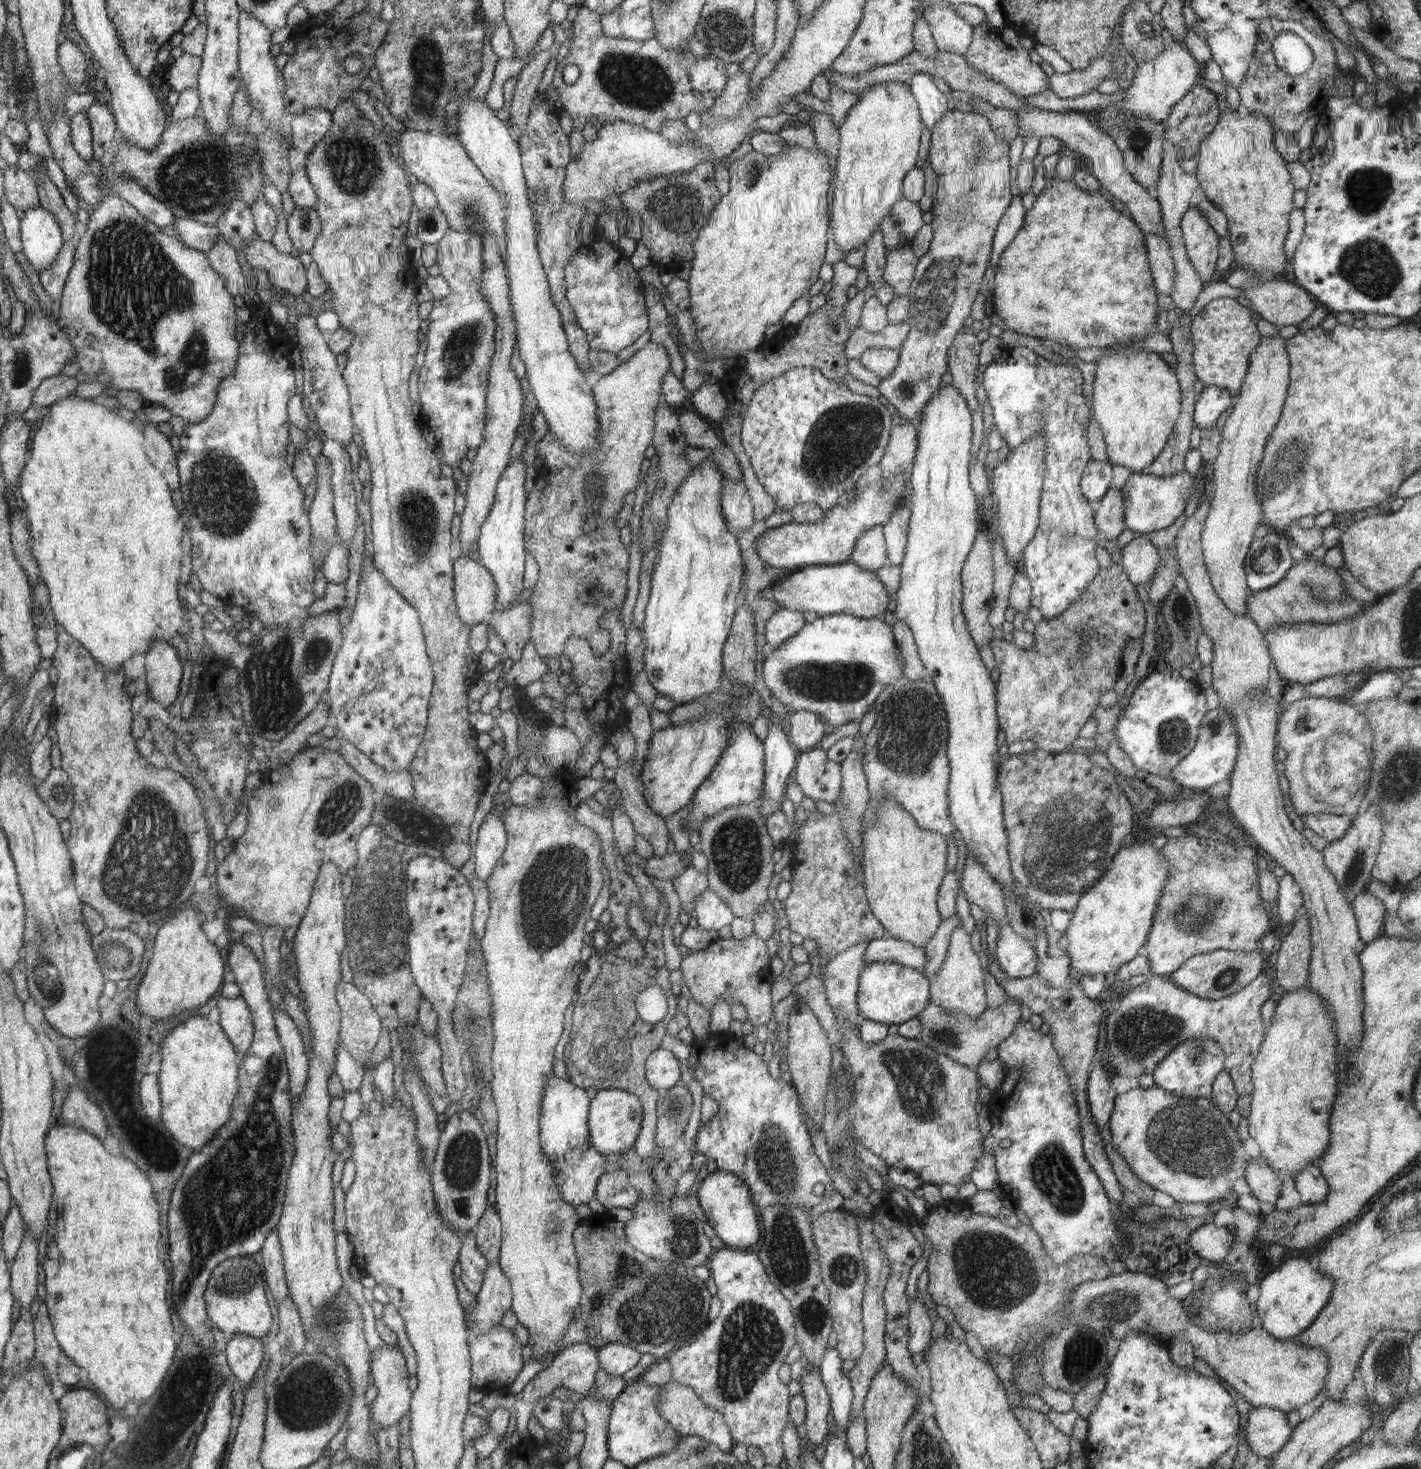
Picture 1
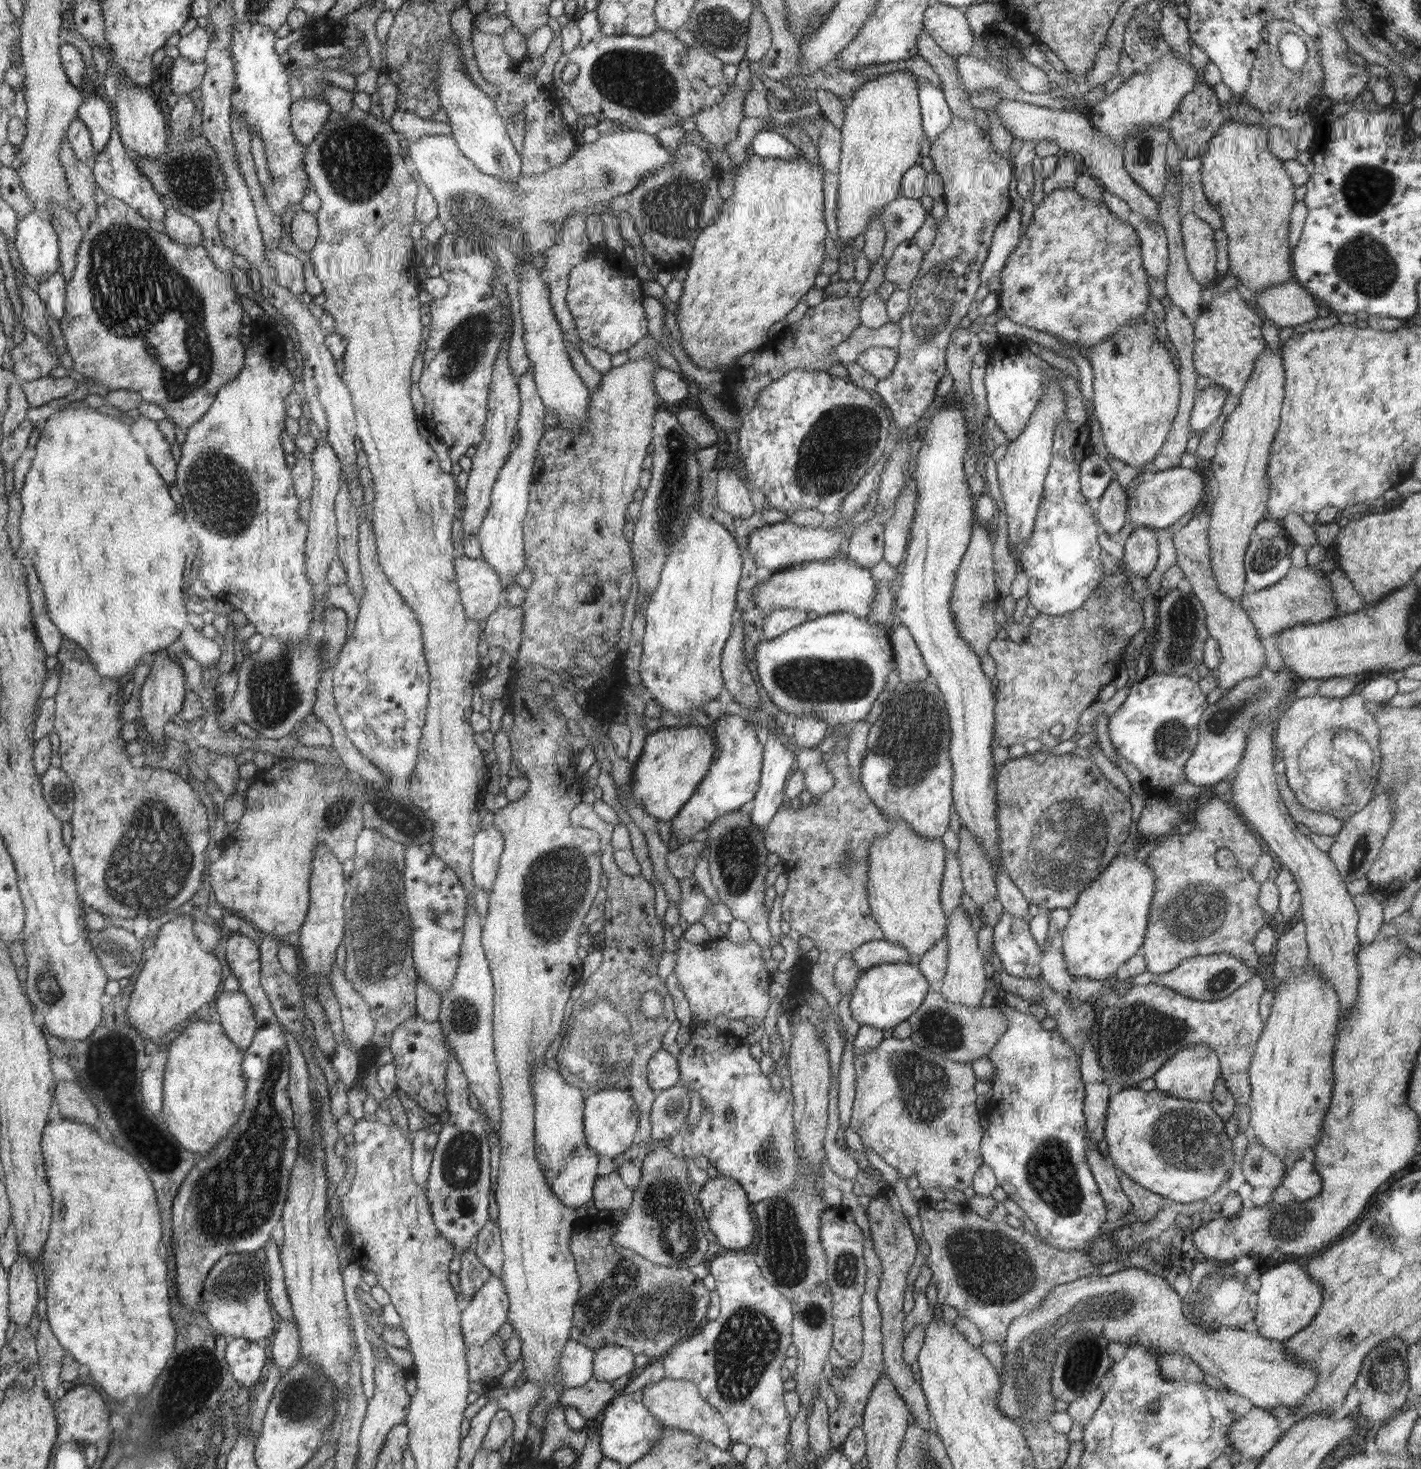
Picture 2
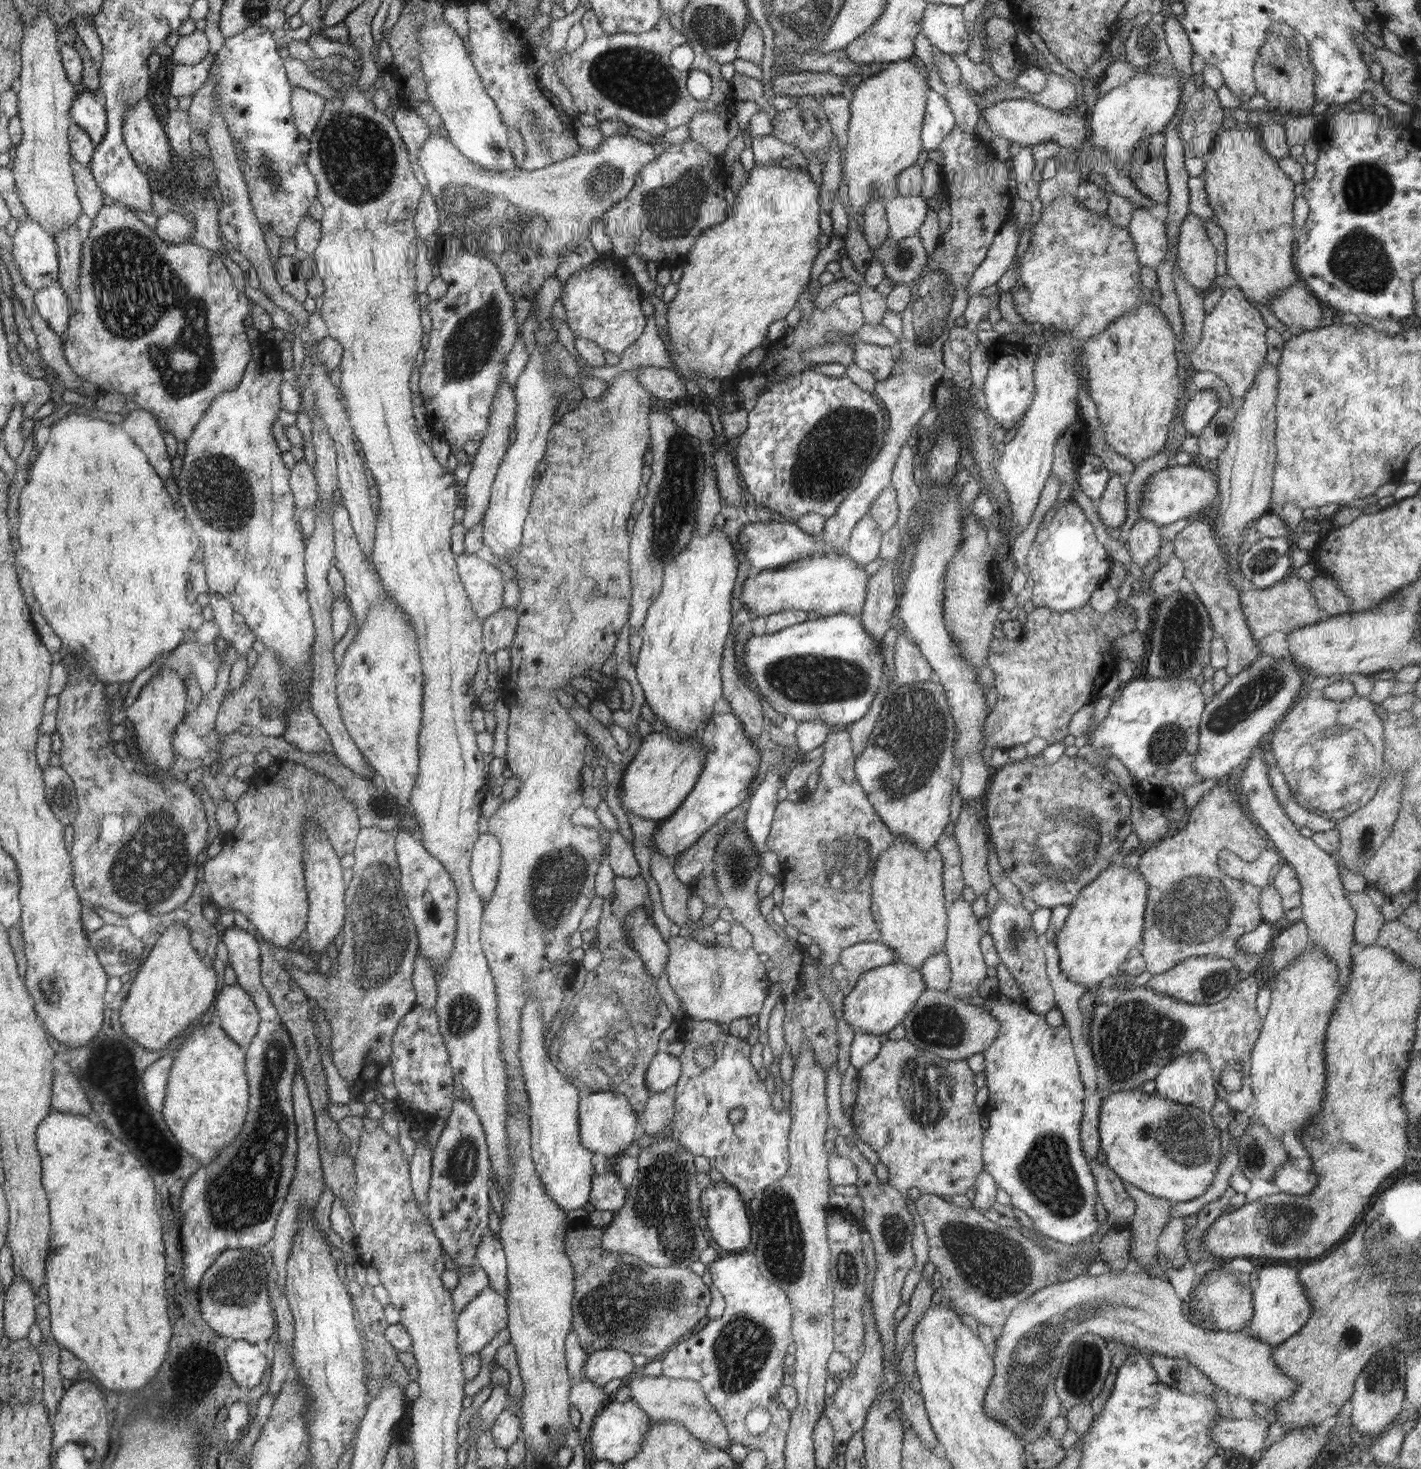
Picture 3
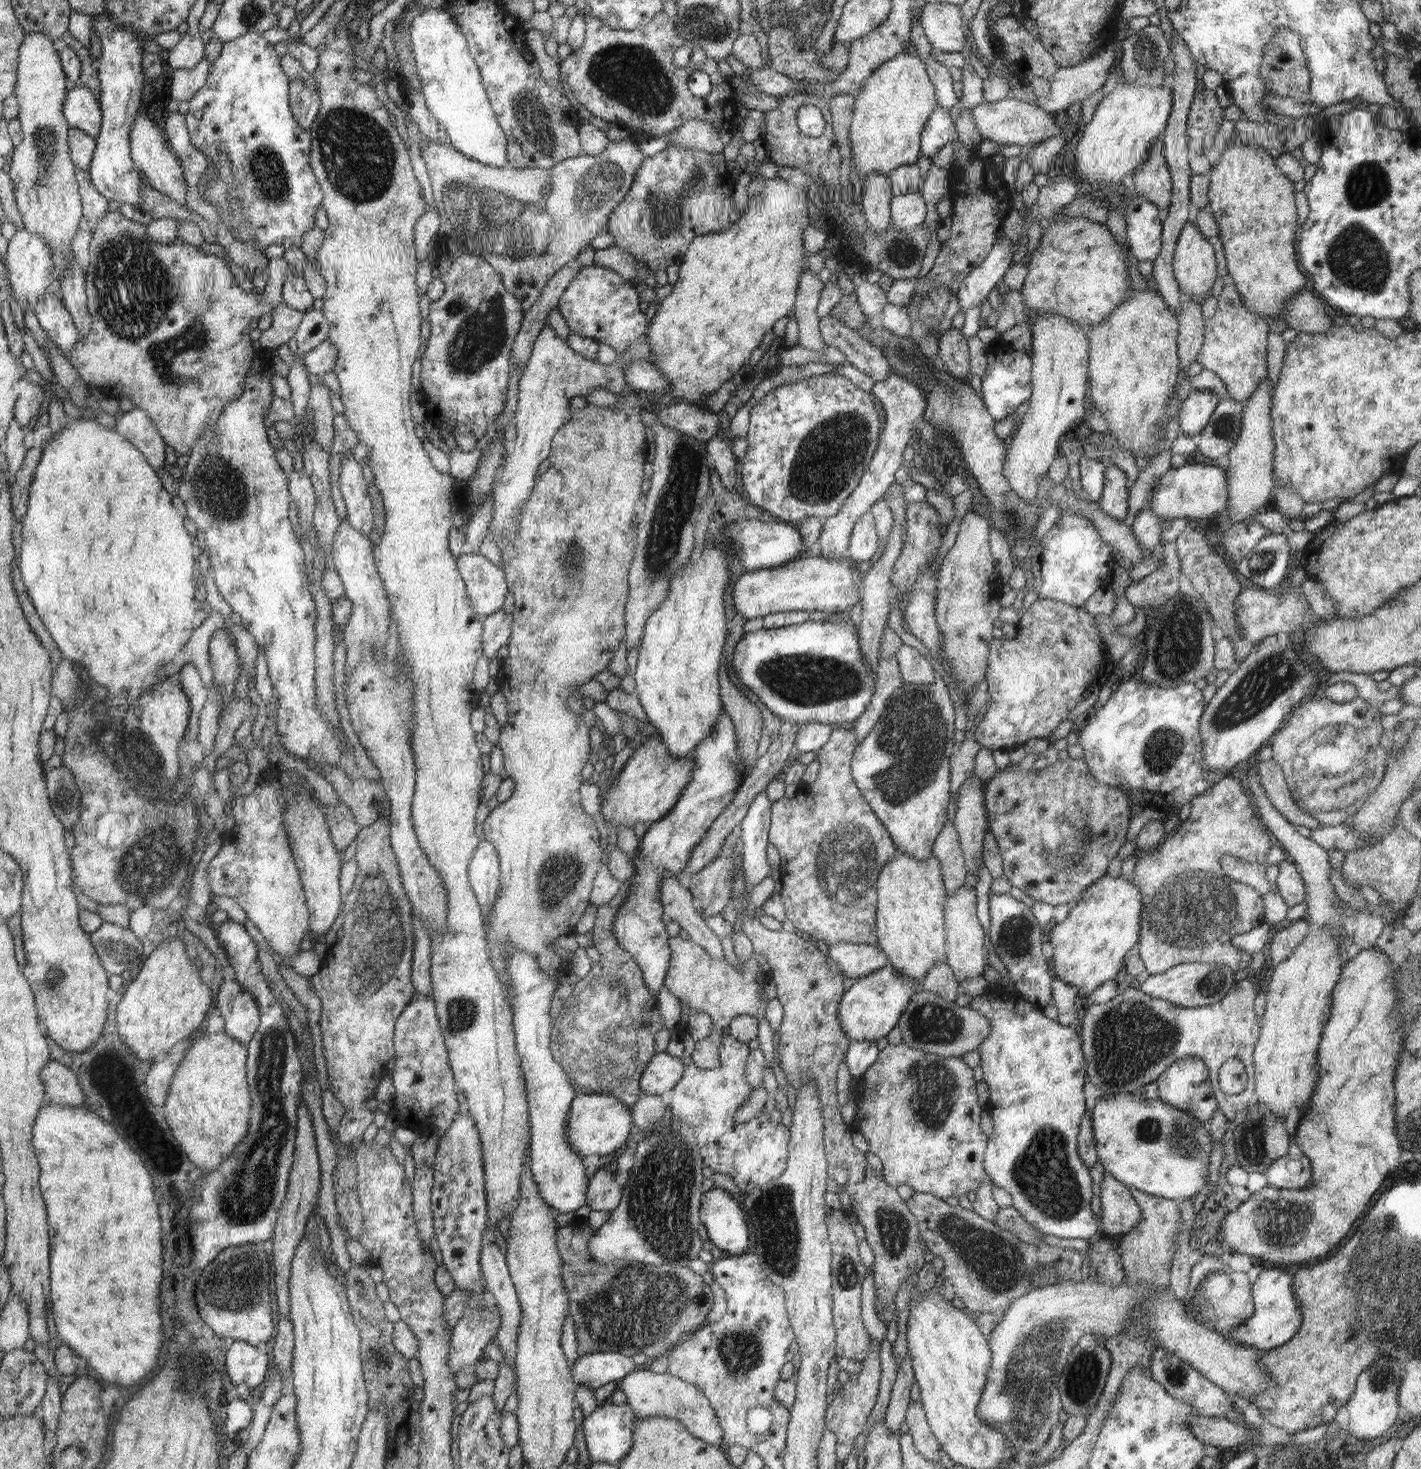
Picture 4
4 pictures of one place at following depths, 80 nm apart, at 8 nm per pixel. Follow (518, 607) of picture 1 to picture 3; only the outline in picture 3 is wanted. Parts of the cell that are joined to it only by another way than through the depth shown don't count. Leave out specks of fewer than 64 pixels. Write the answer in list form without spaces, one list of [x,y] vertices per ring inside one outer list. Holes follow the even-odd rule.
[[[503,607],[497,614],[486,618],[485,648],[487,655],[494,655],[500,649],[512,649],[516,636],[518,613]]]

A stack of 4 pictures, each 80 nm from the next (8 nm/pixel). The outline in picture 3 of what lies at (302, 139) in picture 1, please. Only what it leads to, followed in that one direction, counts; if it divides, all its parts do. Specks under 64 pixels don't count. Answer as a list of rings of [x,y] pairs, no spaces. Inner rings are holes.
[[[294,87],[291,96],[292,119],[296,130],[310,139],[317,130],[321,116],[325,114],[328,102],[318,93]]]

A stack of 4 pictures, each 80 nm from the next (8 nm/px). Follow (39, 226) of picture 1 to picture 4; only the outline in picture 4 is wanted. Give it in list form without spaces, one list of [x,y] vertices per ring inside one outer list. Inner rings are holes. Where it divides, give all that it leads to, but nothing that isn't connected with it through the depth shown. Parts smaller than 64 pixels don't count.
[[[25,229],[17,231],[15,236],[8,243],[6,256],[3,257],[3,264],[7,270],[10,292],[20,303],[21,309],[25,312],[36,311],[36,303],[47,294],[50,286],[54,284],[53,277],[53,256],[48,241],[40,235],[34,235]]]

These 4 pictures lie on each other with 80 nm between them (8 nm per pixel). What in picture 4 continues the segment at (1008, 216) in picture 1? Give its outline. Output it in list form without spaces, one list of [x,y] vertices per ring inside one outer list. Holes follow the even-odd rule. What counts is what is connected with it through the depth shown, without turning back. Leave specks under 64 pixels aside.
[[[1004,232],[989,255],[962,281],[956,291],[960,310],[965,313],[969,308],[979,306],[983,300],[987,300],[992,288],[1003,279],[1012,262],[1012,244]]]

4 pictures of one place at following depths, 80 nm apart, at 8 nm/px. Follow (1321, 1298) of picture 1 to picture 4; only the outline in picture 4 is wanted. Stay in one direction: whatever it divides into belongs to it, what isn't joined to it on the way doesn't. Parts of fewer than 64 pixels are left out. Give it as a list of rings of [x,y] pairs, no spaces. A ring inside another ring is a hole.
[[[1273,1266],[1273,1269],[1262,1269],[1252,1287],[1255,1311],[1235,1326],[1228,1336],[1234,1336],[1239,1344],[1255,1348],[1259,1352],[1282,1346],[1296,1335],[1302,1322],[1297,1297],[1293,1291],[1293,1273],[1280,1270],[1278,1266]]]

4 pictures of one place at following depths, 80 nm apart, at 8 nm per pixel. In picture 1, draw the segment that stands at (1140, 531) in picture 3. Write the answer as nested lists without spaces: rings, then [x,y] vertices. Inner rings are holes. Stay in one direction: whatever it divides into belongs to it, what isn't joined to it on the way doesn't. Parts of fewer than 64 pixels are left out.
[[[1136,534],[1119,552],[1120,564],[1124,567],[1132,585],[1149,585],[1161,561],[1160,552],[1146,535]]]

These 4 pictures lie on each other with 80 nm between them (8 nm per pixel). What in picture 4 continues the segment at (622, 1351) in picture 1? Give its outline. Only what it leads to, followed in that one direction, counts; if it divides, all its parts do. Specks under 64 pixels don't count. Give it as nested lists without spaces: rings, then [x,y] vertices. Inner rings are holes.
[[[594,1351],[573,1362],[572,1377],[578,1385],[596,1389],[614,1380],[621,1381],[637,1368],[632,1357],[625,1354]]]

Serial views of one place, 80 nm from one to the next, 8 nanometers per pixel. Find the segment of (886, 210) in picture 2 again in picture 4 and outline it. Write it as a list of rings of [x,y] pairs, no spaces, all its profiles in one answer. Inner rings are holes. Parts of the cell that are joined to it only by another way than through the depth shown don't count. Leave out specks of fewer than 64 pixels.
[[[920,190],[893,196],[891,202],[891,222],[898,232],[912,232],[927,217],[927,204]]]

